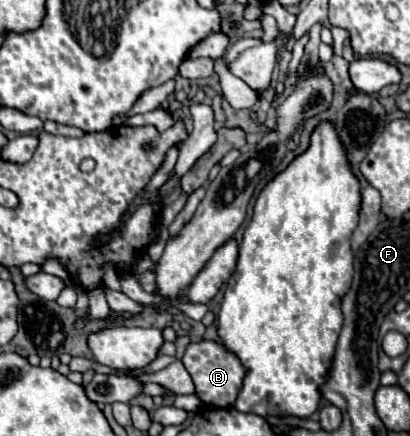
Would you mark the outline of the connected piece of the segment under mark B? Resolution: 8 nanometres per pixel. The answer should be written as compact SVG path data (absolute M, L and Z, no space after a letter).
M200 341L192 343L186 347L186 353L182 355L182 363L188 369L194 385L196 385L196 395L210 407L232 407L240 387L242 387L242 377L244 377L244 367L236 359L236 355L228 353L220 343L212 341Z

